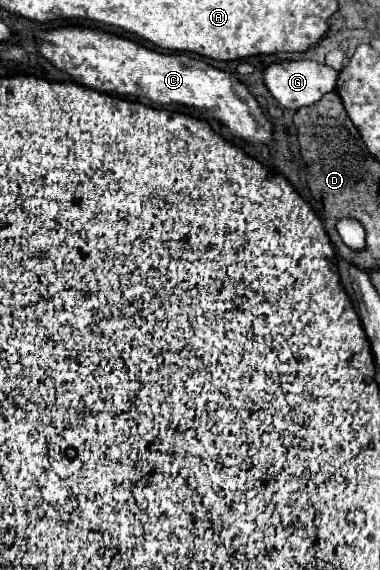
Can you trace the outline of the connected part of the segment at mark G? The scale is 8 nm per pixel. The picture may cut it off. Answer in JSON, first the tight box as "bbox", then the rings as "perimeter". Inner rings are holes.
{"bbox":[264,59,338,109],"perimeter":[[[308,59],[274,63],[264,73],[264,83],[268,85],[270,93],[274,95],[274,99],[278,103],[282,103],[288,109],[300,109],[300,107],[306,107],[306,105],[312,105],[312,103],[320,101],[326,93],[336,89],[336,81],[338,81],[338,71],[336,69]]]}

